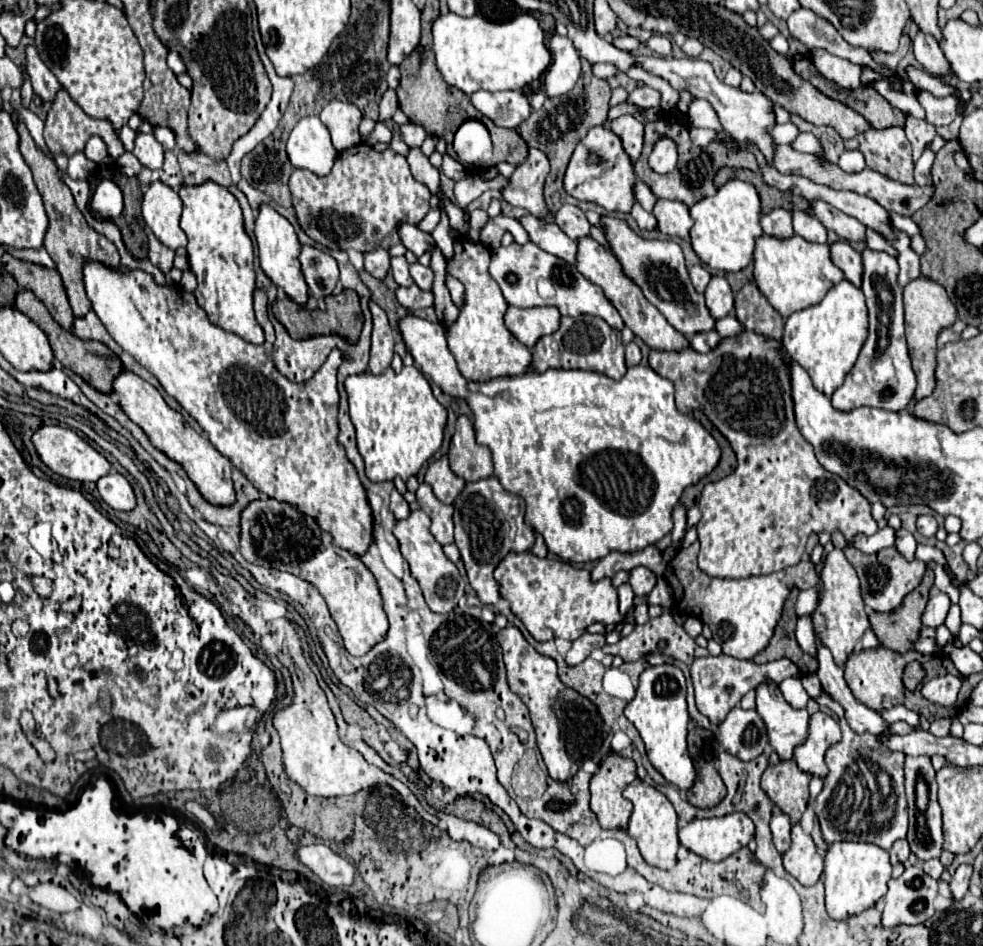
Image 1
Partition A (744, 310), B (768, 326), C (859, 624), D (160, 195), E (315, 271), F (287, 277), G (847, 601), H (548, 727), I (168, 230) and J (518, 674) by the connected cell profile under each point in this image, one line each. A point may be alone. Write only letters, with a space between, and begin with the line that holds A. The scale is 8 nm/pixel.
A B
C G
D I
E
F
H J

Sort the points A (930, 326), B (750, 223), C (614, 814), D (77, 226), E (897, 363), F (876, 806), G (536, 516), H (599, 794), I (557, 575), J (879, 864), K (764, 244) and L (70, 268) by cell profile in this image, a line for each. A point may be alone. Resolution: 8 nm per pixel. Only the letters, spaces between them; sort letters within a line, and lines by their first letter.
A
B
C H
D L
E
F
G
I
J
K

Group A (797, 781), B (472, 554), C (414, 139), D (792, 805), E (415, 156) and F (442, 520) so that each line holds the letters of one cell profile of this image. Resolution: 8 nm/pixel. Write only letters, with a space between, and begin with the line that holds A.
A D
B
C
E
F

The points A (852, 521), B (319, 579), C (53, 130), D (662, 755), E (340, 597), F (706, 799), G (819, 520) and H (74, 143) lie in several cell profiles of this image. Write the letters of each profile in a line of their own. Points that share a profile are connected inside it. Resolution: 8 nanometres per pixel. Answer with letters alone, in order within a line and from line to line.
A G
B E
C H
D
F

